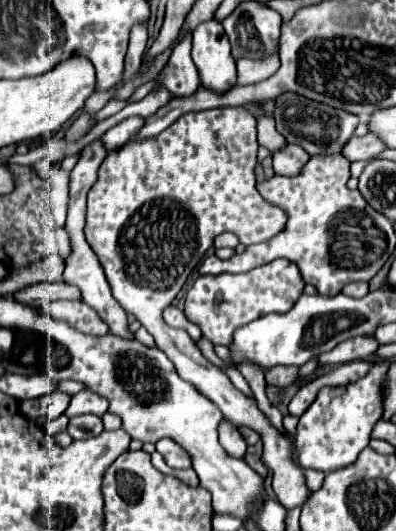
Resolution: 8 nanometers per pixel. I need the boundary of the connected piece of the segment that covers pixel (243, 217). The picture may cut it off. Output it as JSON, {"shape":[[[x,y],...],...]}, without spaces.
{"shape":[[[217,107],[209,111],[193,111],[181,115],[169,129],[165,129],[159,137],[133,141],[131,145],[123,145],[121,151],[111,151],[99,167],[99,175],[95,185],[87,195],[87,217],[85,217],[85,237],[93,251],[99,255],[105,277],[109,281],[111,293],[117,303],[131,315],[135,315],[141,325],[153,335],[157,347],[173,361],[179,377],[189,381],[199,393],[209,397],[223,415],[235,425],[247,425],[261,433],[263,439],[263,463],[273,471],[273,491],[281,505],[287,509],[301,507],[311,491],[305,485],[303,467],[293,459],[295,457],[295,441],[293,437],[281,435],[269,419],[259,411],[257,403],[245,397],[241,391],[233,387],[229,377],[213,363],[209,363],[195,341],[175,327],[169,327],[163,321],[163,309],[169,307],[183,287],[189,273],[199,265],[205,251],[213,245],[213,239],[225,231],[231,231],[239,237],[243,245],[263,243],[281,233],[285,227],[287,213],[267,203],[255,189],[255,165],[257,165],[257,137],[255,137],[255,119],[251,113],[245,113],[245,107]]]}

